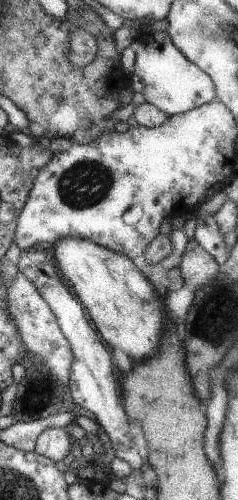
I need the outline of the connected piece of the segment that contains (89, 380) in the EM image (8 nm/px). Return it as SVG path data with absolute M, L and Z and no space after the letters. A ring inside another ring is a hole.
M34 247L23 249L20 251L16 264L18 264L18 270L24 275L24 278L32 283L34 290L38 292L38 296L50 307L62 334L70 345L73 358L68 374L70 398L72 398L75 406L93 412L95 422L102 427L102 430L108 436L108 440L110 440L113 456L124 459L130 465L131 470L138 471L142 468L144 460L139 456L130 440L128 424L126 424L126 412L122 408L122 400L118 398L114 376L112 376L114 366L110 361L112 358L110 349L105 343L98 340L94 328L90 326L90 322L84 316L84 310L82 310L80 302L68 292L64 283L62 284L63 280L60 280L58 274L56 274L57 266L52 264L52 260L44 252Z

